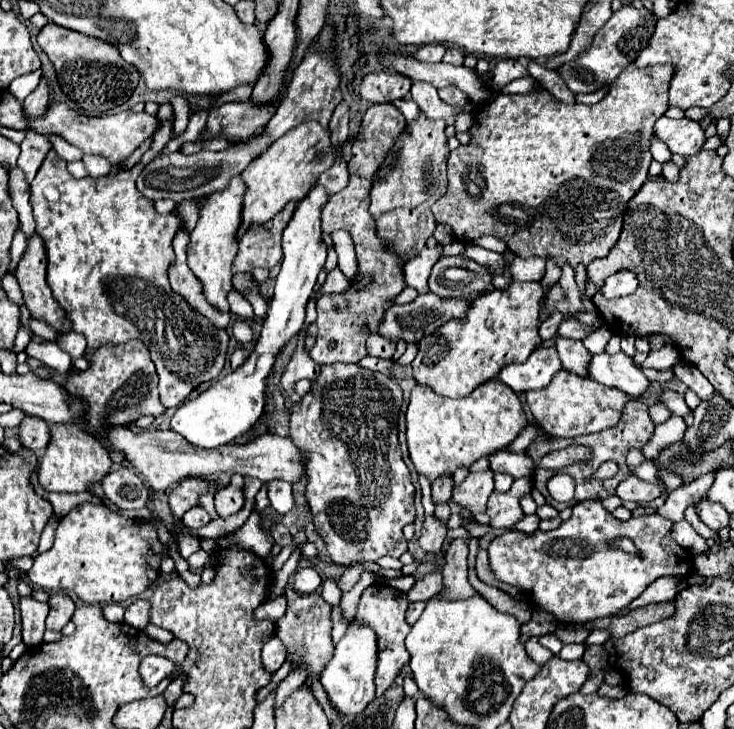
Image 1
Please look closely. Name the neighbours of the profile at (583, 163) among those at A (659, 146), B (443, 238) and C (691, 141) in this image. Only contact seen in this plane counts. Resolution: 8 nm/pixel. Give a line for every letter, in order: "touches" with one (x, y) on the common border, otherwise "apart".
A: touches (650, 146)
B: touches (450, 228)
C: touches (655, 122)

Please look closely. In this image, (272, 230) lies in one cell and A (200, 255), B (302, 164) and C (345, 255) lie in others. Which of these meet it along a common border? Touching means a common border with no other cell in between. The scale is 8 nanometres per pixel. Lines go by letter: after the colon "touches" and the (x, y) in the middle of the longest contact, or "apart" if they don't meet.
A: touches (234, 258)
B: touches (268, 220)
C: apart

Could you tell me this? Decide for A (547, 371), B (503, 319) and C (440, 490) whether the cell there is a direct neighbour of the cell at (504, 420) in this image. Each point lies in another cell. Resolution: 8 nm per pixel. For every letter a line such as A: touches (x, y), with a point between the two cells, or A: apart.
A: touches (507, 385)
B: touches (454, 397)
C: touches (441, 477)

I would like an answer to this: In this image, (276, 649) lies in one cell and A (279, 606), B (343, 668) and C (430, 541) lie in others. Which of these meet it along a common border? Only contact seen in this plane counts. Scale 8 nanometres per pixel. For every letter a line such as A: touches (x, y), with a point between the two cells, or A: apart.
A: apart
B: apart
C: apart

